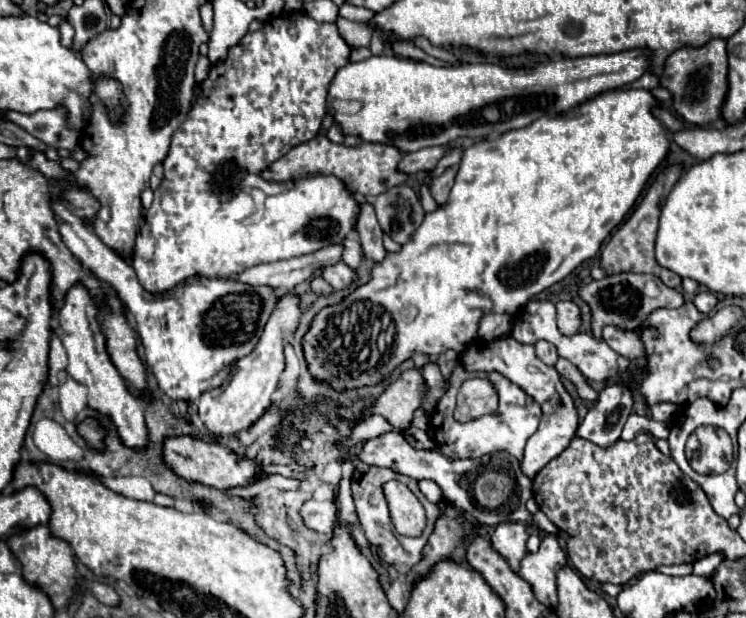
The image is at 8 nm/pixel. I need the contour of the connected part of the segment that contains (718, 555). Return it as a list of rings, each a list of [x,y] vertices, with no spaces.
[[[722,551],[710,553],[710,555],[706,555],[694,563],[694,573],[702,575],[702,577],[712,577],[712,575],[716,575],[716,567],[720,567],[720,563],[724,559],[726,559],[726,555]]]

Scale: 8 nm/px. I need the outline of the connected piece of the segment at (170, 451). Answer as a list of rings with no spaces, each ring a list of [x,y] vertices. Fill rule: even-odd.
[[[176,437],[164,441],[164,459],[166,463],[184,479],[198,481],[210,487],[228,489],[228,487],[248,487],[250,479],[260,471],[260,463],[248,457],[240,457],[222,445],[216,443],[204,443],[192,437]]]

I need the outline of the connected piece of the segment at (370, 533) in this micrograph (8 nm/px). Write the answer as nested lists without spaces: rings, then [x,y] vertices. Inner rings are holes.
[[[356,459],[356,461],[354,461],[354,473],[352,473],[352,487],[350,487],[350,491],[352,491],[352,499],[354,499],[354,503],[356,503],[356,513],[358,513],[360,525],[362,525],[362,529],[364,529],[364,533],[366,533],[368,543],[370,543],[372,547],[376,547],[378,557],[380,557],[382,561],[386,561],[388,565],[392,565],[398,573],[406,573],[406,571],[410,571],[416,563],[420,563],[420,559],[422,559],[422,555],[424,555],[424,547],[426,547],[426,543],[428,543],[428,537],[432,535],[432,527],[434,527],[434,523],[436,523],[436,519],[438,519],[438,509],[436,509],[434,503],[430,503],[430,501],[420,493],[418,481],[416,481],[416,479],[410,479],[410,477],[404,477],[404,475],[392,471],[392,469],[382,469],[382,467],[364,465],[360,459]],[[390,479],[402,481],[402,483],[420,499],[420,503],[424,505],[426,517],[428,517],[428,525],[426,525],[426,529],[424,529],[424,533],[422,533],[420,537],[404,537],[404,535],[400,535],[400,533],[392,527],[392,519],[390,519],[390,513],[388,513],[388,501],[386,501],[386,495],[384,495],[384,489],[382,489],[382,485],[384,485],[386,481],[390,481]]]

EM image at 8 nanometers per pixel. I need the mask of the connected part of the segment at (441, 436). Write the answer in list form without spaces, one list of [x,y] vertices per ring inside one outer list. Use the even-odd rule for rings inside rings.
[[[458,365],[458,367],[454,367],[454,371],[450,375],[450,389],[444,393],[436,411],[430,417],[430,427],[434,431],[438,449],[450,459],[472,459],[472,457],[482,457],[482,455],[496,453],[496,451],[508,451],[518,461],[522,461],[524,445],[526,445],[528,437],[532,437],[536,433],[540,417],[542,417],[540,405],[532,397],[528,397],[518,385],[514,385],[510,379],[506,379],[504,375],[500,375],[500,373],[468,373]],[[474,377],[488,379],[492,383],[492,387],[498,393],[498,409],[496,409],[496,413],[484,415],[470,423],[458,423],[452,417],[452,413],[454,413],[454,383],[464,383],[466,379],[474,379]]]

